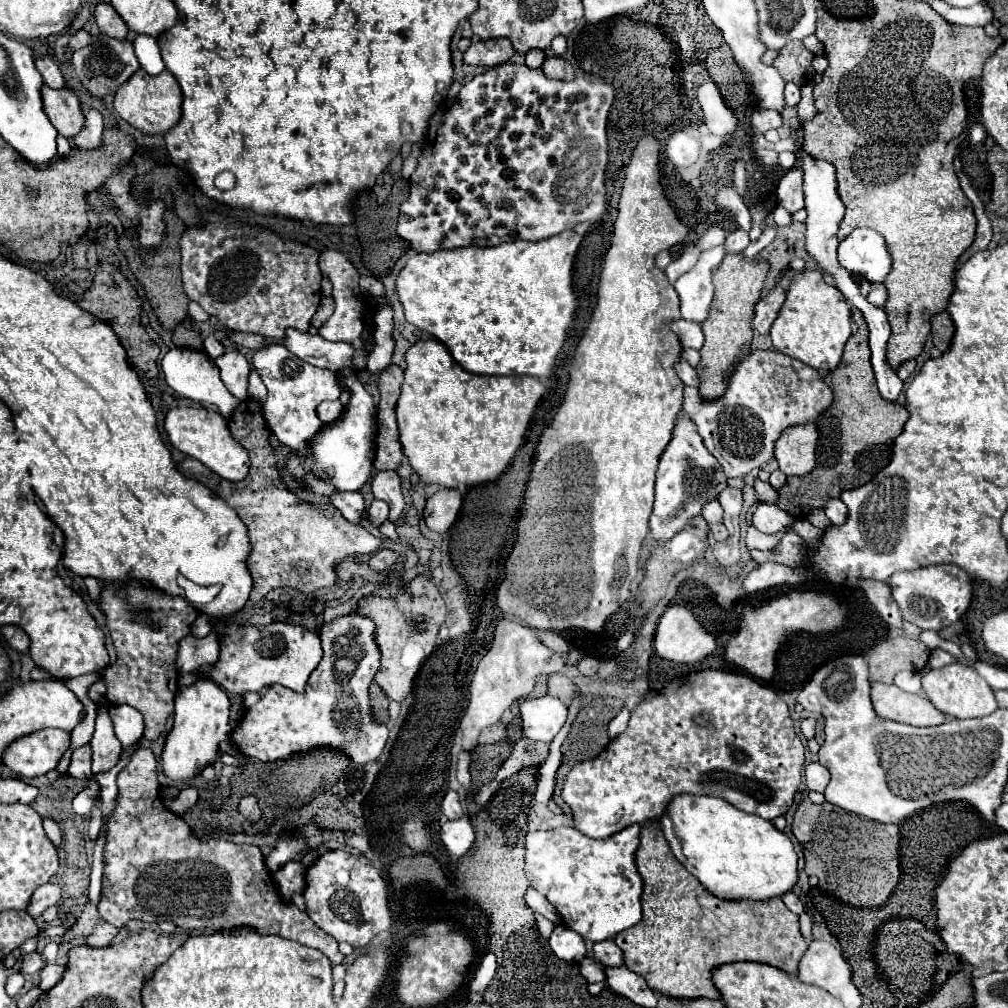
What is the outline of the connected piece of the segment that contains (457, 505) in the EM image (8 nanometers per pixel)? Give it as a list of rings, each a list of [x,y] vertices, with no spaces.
[[[439,489],[435,495],[427,499],[423,517],[431,531],[445,533],[459,515],[463,497],[457,489]]]

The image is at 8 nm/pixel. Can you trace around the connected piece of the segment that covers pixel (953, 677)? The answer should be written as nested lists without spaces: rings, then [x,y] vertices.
[[[953,663],[941,669],[929,669],[927,675],[923,677],[923,691],[927,699],[945,715],[955,717],[955,719],[973,719],[973,717],[983,717],[989,715],[997,709],[997,701],[993,697],[993,689],[989,687],[975,669],[963,663]]]

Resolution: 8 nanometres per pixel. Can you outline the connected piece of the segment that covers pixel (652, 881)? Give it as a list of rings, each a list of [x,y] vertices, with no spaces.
[[[643,827],[641,829],[641,845],[637,849],[637,871],[643,877],[643,919],[619,933],[615,943],[625,953],[625,967],[641,975],[647,985],[665,997],[673,999],[721,999],[719,989],[715,987],[711,973],[715,967],[725,963],[737,961],[755,961],[777,967],[789,975],[797,973],[797,963],[807,951],[807,941],[799,931],[799,917],[791,913],[781,899],[767,899],[767,901],[723,901],[707,893],[687,869],[675,859],[663,831],[657,827]]]

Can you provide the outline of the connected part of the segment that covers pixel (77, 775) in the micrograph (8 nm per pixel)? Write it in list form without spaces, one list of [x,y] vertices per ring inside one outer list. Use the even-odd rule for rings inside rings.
[[[83,745],[73,751],[67,775],[73,779],[91,779],[93,777],[93,773],[91,773],[91,747],[89,745]]]

